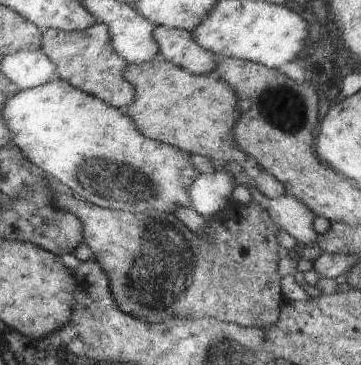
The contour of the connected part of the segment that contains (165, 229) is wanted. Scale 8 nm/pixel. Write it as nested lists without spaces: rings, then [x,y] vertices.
[[[60,191],[55,192],[53,204],[59,211],[70,212],[82,222],[84,242],[108,276],[110,292],[122,312],[146,323],[163,323],[171,318],[194,320],[214,317],[243,327],[261,329],[269,329],[278,320],[284,296],[280,292],[282,277],[278,274],[280,255],[276,239],[277,226],[266,208],[258,202],[241,205],[233,198],[230,199],[226,210],[207,217],[208,230],[204,238],[200,234],[192,234],[173,214],[159,210],[132,214],[105,209]]]

